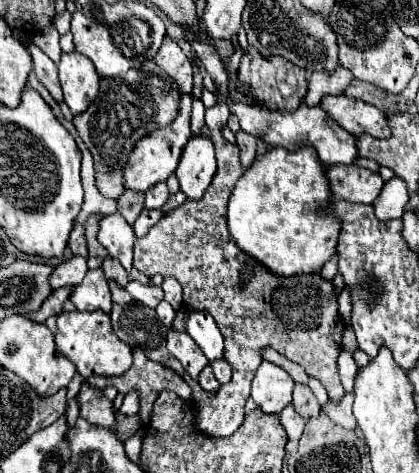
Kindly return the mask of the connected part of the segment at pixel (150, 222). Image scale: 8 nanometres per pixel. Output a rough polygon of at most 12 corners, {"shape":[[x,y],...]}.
{"shape":[[147,210],[133,224],[137,236],[145,236],[161,220],[161,210]]}

